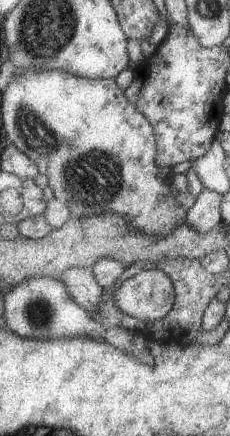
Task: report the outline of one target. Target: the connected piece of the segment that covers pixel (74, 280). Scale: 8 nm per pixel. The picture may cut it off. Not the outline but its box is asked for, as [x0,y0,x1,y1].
[60,268,104,313]

